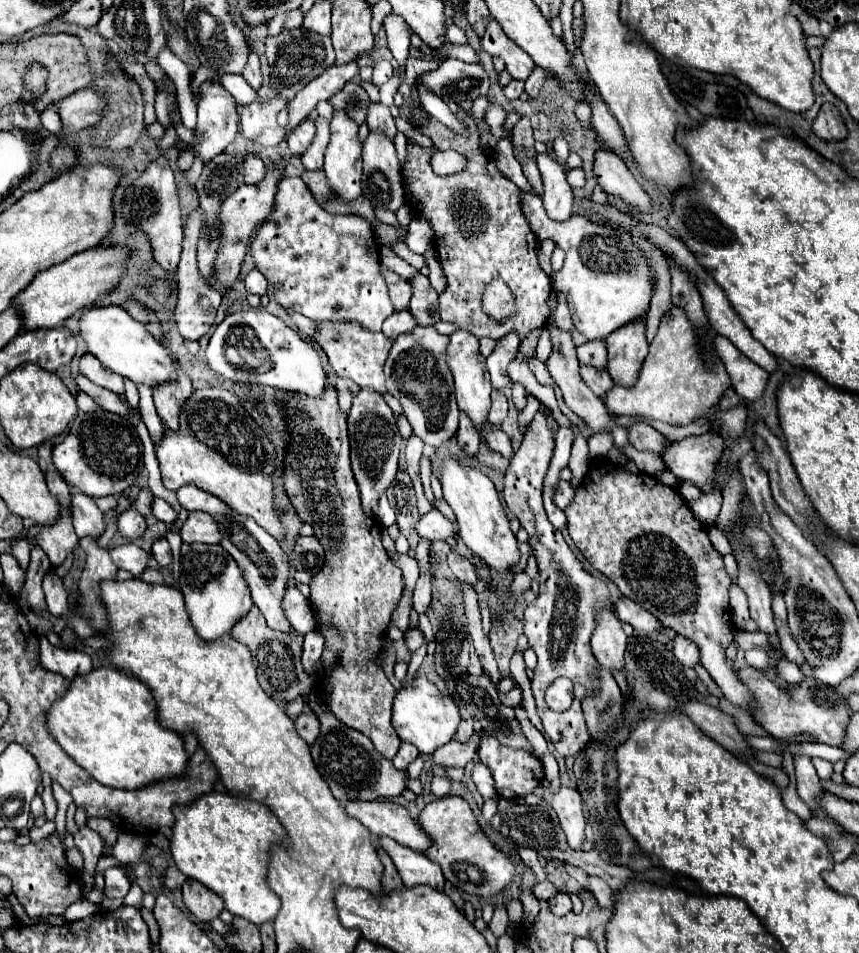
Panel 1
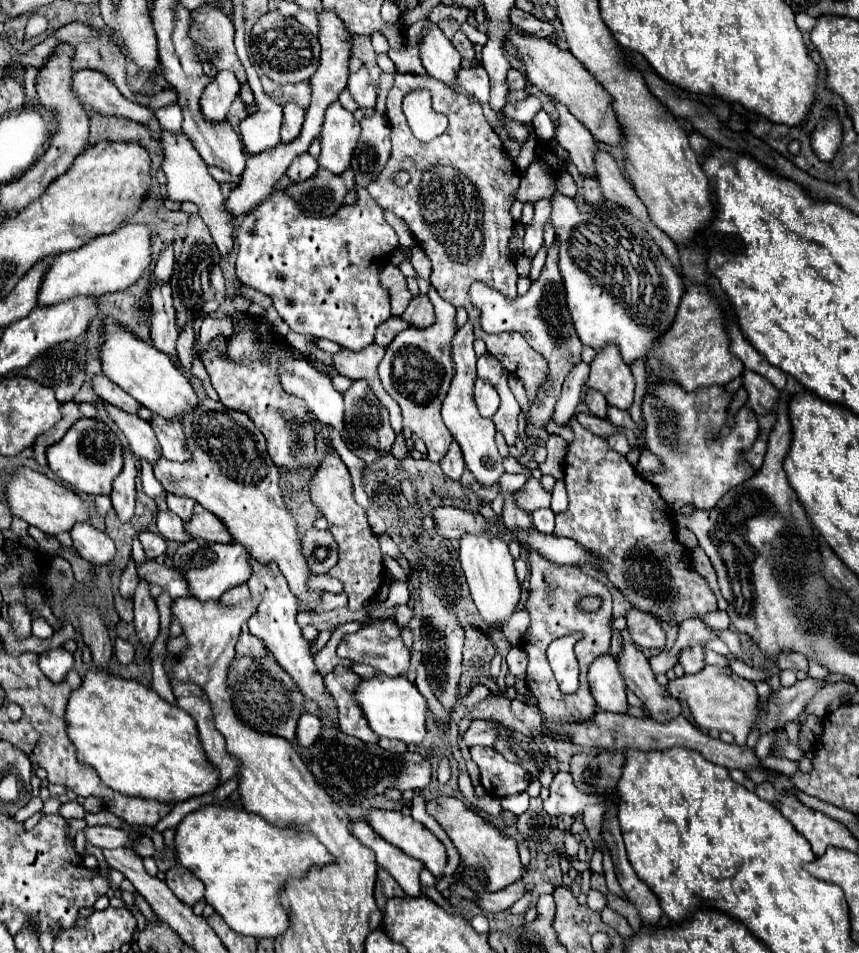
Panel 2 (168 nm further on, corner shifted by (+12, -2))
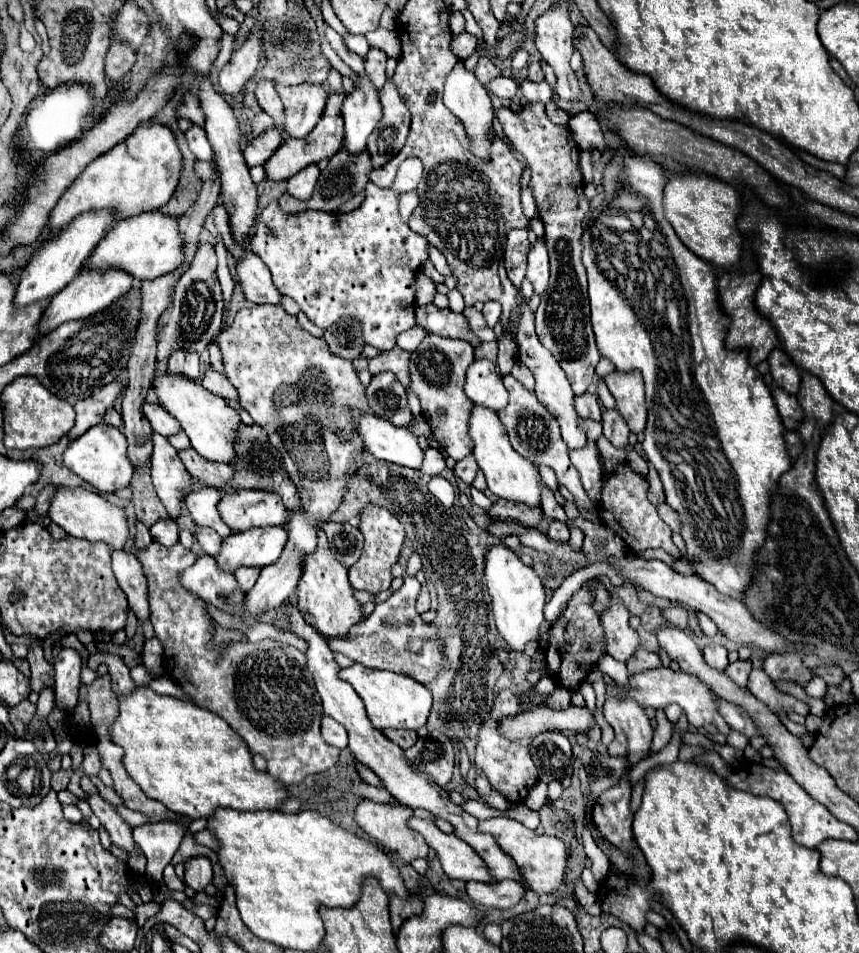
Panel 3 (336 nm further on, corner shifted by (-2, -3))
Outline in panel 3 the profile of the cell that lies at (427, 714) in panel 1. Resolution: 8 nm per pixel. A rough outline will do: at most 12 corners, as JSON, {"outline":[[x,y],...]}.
{"outline":[[340,669],[376,729],[420,729],[432,693],[400,673]]}

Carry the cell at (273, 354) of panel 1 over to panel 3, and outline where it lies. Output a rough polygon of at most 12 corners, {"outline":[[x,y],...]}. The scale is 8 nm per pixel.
{"outline":[[360,415],[356,429],[376,457],[420,469],[424,451],[410,427]]}

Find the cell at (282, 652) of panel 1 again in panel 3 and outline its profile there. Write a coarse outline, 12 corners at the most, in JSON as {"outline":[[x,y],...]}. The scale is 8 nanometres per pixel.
{"outline":[[240,567],[236,575],[242,591],[250,591],[260,573],[258,567]]}

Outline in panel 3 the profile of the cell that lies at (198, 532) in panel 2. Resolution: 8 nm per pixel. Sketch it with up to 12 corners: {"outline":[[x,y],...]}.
{"outline":[[240,489],[218,511],[234,531],[286,525],[280,495]]}

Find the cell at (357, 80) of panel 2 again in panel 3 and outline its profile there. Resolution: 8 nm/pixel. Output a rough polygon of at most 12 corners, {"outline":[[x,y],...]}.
{"outline":[[372,47],[366,75],[380,89],[386,83],[386,53]]}

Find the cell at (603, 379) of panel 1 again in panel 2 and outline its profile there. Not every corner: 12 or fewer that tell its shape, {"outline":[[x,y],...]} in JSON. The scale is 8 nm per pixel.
{"outline":[[588,388],[584,402],[598,418],[606,416],[606,398]]}

